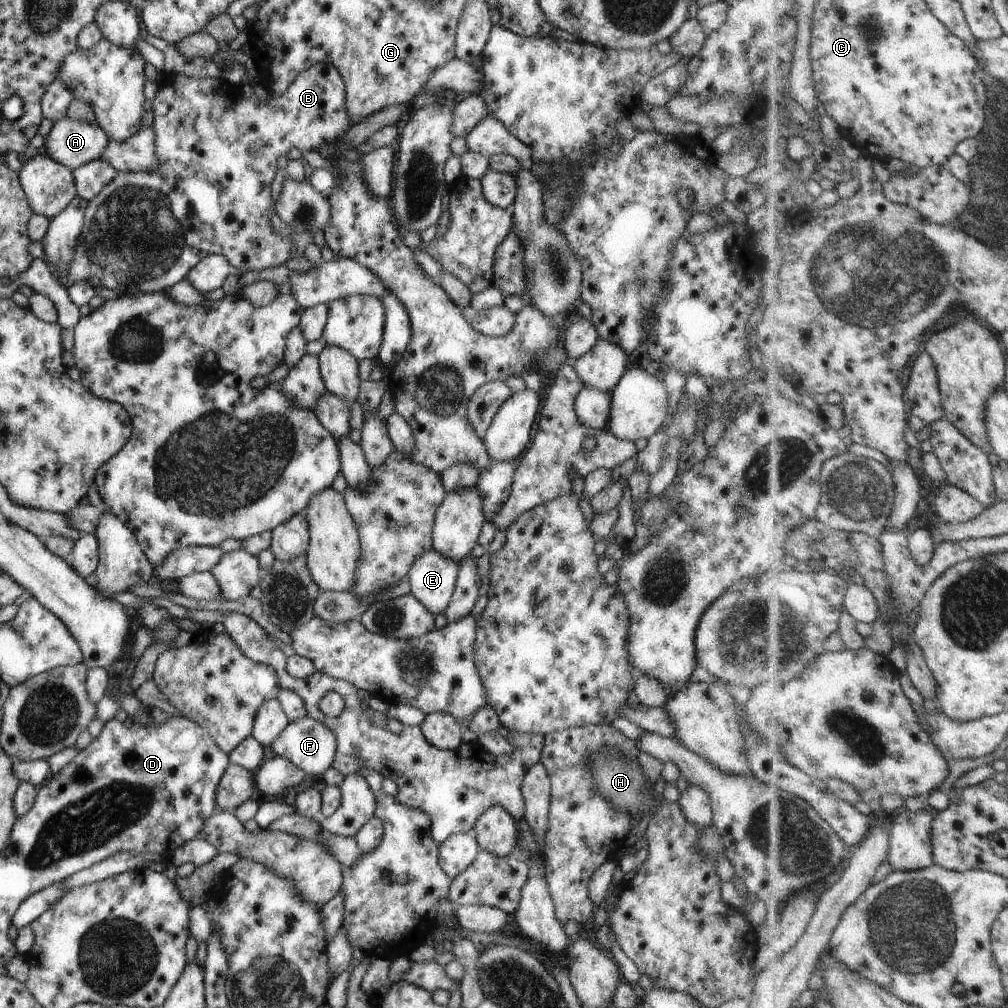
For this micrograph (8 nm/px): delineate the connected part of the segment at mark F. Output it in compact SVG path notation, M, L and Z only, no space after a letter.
M305 716L288 721L287 726L273 739L269 748L275 756L284 758L304 770L307 777L320 779L320 775L331 767L333 762L336 738L332 730L329 730L329 727L326 727L321 721Z

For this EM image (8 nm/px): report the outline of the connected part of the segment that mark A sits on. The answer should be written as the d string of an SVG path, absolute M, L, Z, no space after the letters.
M65 116L52 124L41 150L55 162L73 170L80 164L99 159L108 142L95 120L86 123Z

